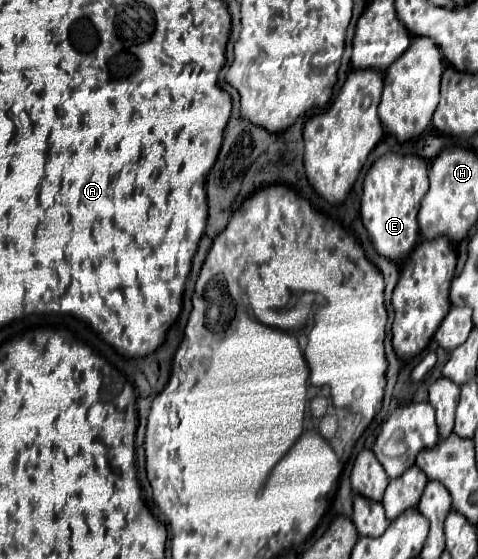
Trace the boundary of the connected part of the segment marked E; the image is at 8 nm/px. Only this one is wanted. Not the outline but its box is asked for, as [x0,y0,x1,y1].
[361,152,429,260]

